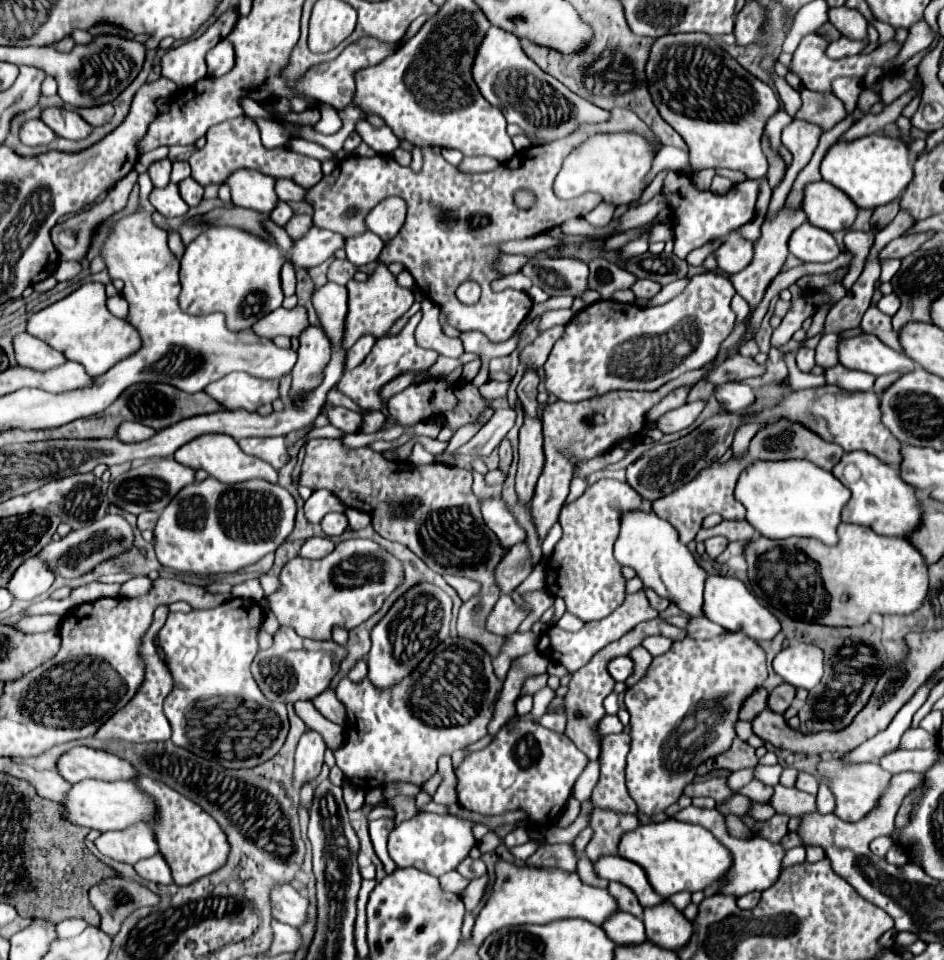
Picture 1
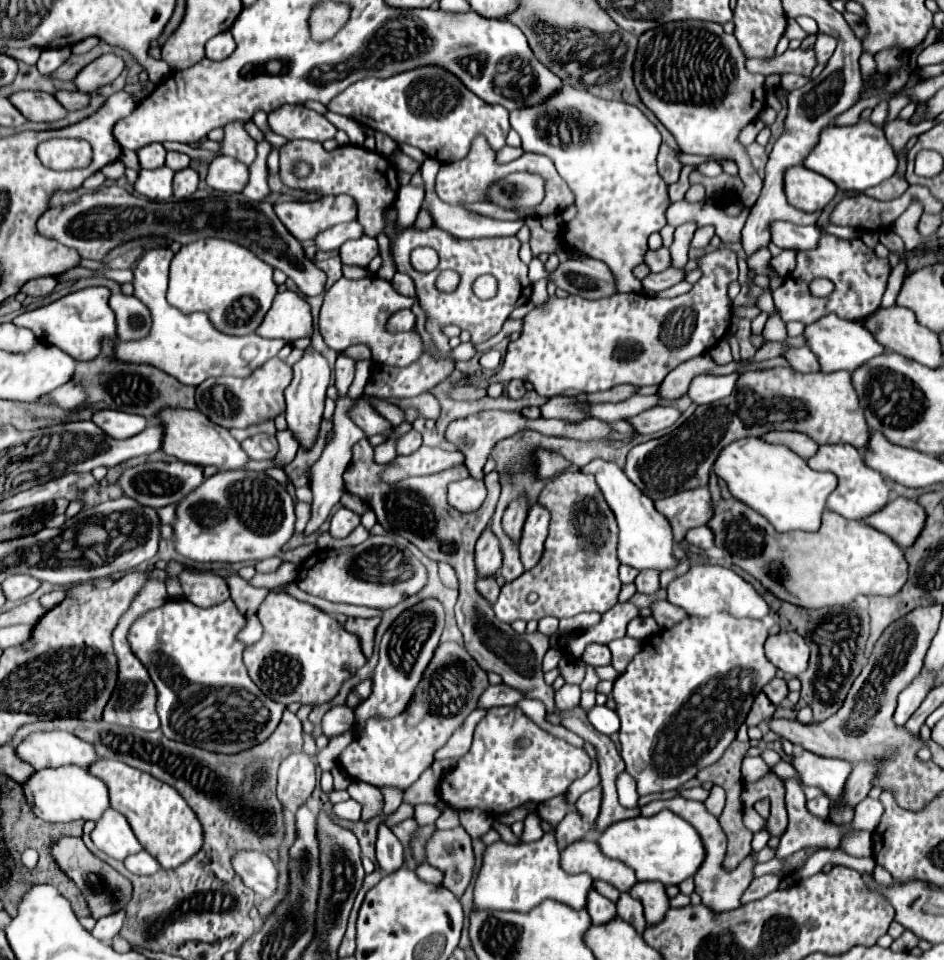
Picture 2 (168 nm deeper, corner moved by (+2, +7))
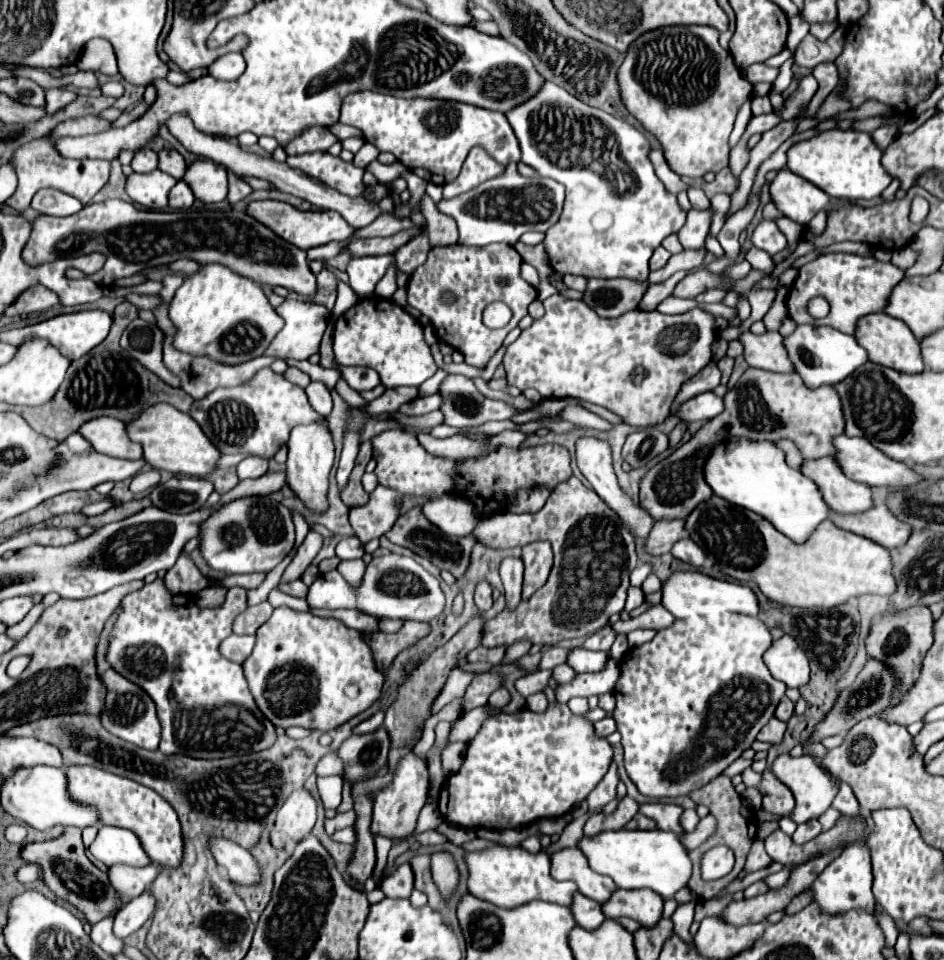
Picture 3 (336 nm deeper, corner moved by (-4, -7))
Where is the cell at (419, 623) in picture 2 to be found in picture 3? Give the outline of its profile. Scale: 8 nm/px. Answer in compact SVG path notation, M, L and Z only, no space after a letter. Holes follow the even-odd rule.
M378 729L368 735L352 735L338 749L338 757L344 763L342 779L350 785L372 779L388 763L390 737L386 729Z

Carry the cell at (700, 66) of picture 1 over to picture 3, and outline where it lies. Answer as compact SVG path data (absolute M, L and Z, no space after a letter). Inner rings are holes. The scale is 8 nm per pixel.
M708 25L648 31L632 41L616 77L624 107L660 141L664 159L682 177L702 177L708 171L718 173L728 167L728 137L736 113L752 97L752 85L742 79L730 51L720 47L718 35Z

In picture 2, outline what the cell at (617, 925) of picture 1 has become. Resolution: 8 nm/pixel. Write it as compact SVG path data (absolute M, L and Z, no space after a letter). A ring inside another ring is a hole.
M596 889L590 891L586 909L588 909L594 925L606 925L606 921L614 921L618 917L616 905L610 899L606 899L604 895L600 895Z

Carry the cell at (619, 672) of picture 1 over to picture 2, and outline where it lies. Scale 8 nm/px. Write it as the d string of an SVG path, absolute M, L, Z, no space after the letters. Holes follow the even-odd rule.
M594 643L594 645L586 647L582 661L588 663L588 665L598 665L598 667L600 665L610 665L612 663L612 653L606 645L596 645Z

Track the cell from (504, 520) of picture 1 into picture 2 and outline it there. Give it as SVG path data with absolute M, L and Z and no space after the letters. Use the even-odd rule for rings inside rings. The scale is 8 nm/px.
M488 527L476 543L476 569L480 575L494 575L502 567L502 549L500 541Z

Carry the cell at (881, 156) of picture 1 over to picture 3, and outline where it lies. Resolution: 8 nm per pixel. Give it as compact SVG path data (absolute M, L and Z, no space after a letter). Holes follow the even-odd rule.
M830 129L822 131L806 141L798 141L788 149L788 169L806 181L820 187L830 197L846 197L846 199L872 199L882 195L882 191L890 185L892 177L884 171L880 163L882 151L872 141L870 133L860 131L842 131Z

